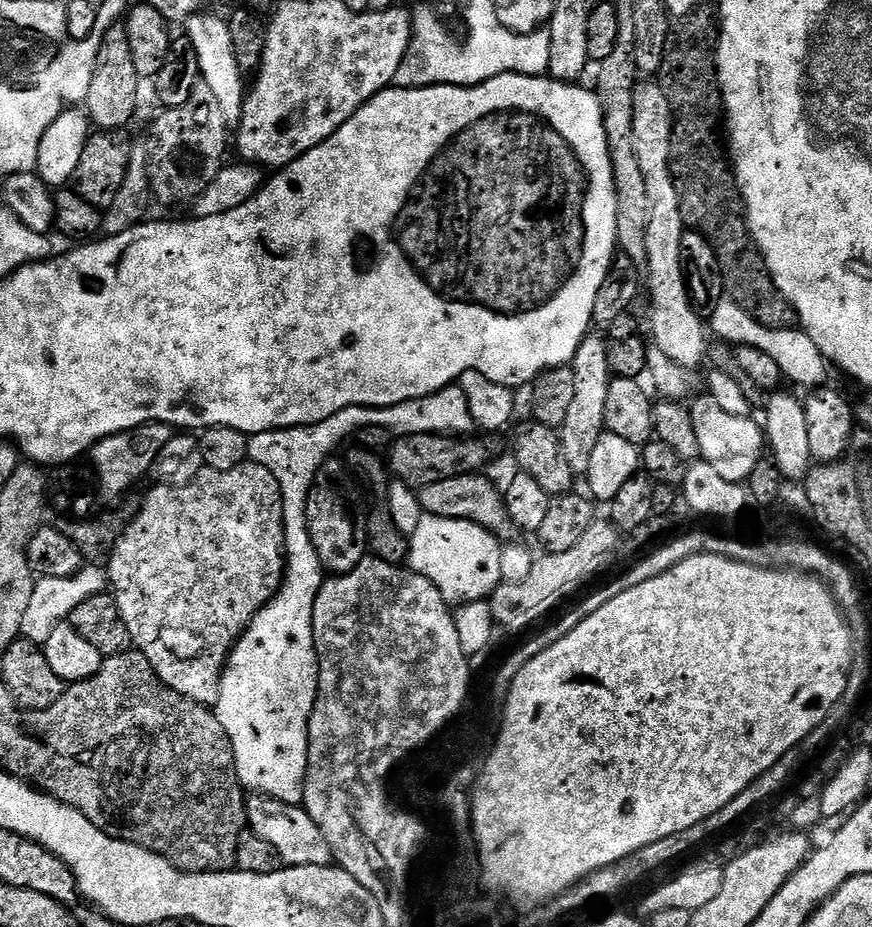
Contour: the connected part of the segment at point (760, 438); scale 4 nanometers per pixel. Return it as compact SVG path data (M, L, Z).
M701 396L701 400L691 401L690 411L702 460L709 463L727 482L743 485L750 478L754 466L758 466L758 462L765 455L765 429L761 425L759 428L748 416L726 414L726 410L722 410L722 406L718 406L712 396Z

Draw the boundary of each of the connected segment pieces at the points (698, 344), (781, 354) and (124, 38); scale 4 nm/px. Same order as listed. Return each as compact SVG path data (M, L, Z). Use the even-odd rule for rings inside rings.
M656 82L637 83L634 90L634 154L646 182L646 195L650 198L650 230L646 232L648 296L652 299L650 340L666 358L670 358L670 362L696 370L708 348L704 341L706 324L690 302L682 274L680 255L686 229L672 177L672 111L664 89Z
M725 298L718 302L714 314L710 317L710 332L720 340L725 340L731 346L754 346L754 350L762 350L774 358L780 368L781 375L805 389L821 387L827 380L827 361L814 345L814 340L803 332L803 329L795 328L790 331L772 331L766 326L762 326L747 312L739 302Z
M114 26L104 35L100 53L96 59L94 78L90 78L90 90L86 101L86 115L100 130L120 130L132 120L136 112L136 99L140 96L142 81L134 70L134 54L130 54L128 29ZM88 107L88 108L87 108Z

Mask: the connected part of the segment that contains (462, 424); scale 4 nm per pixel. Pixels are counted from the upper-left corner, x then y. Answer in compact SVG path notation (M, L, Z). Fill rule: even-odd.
M458 384L448 385L434 395L422 399L412 399L405 404L395 404L390 408L347 408L338 410L330 418L307 428L283 428L273 432L263 432L251 437L248 442L248 460L254 464L266 466L274 478L278 478L282 490L284 507L284 579L271 602L256 615L250 626L241 634L240 640L232 648L224 673L220 676L220 689L214 705L218 722L232 743L234 762L238 770L240 784L249 793L261 796L273 796L284 804L304 803L304 779L308 769L308 723L316 701L316 647L314 646L314 602L324 584L326 573L320 564L318 550L310 538L306 522L306 502L314 486L314 478L324 461L333 455L332 452L347 436L355 437L362 428L378 426L388 429L392 434L405 436L447 435L464 436L473 431L472 415L466 394Z

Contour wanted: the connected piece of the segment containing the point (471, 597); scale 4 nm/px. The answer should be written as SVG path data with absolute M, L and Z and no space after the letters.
M425 515L410 537L407 563L411 571L422 574L442 594L450 606L478 603L491 597L502 583L501 541L469 520L442 519Z

